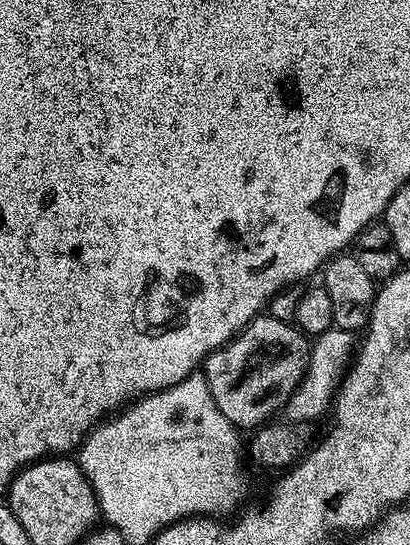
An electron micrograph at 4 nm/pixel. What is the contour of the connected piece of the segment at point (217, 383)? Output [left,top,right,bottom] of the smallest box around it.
[204,314,308,430]

